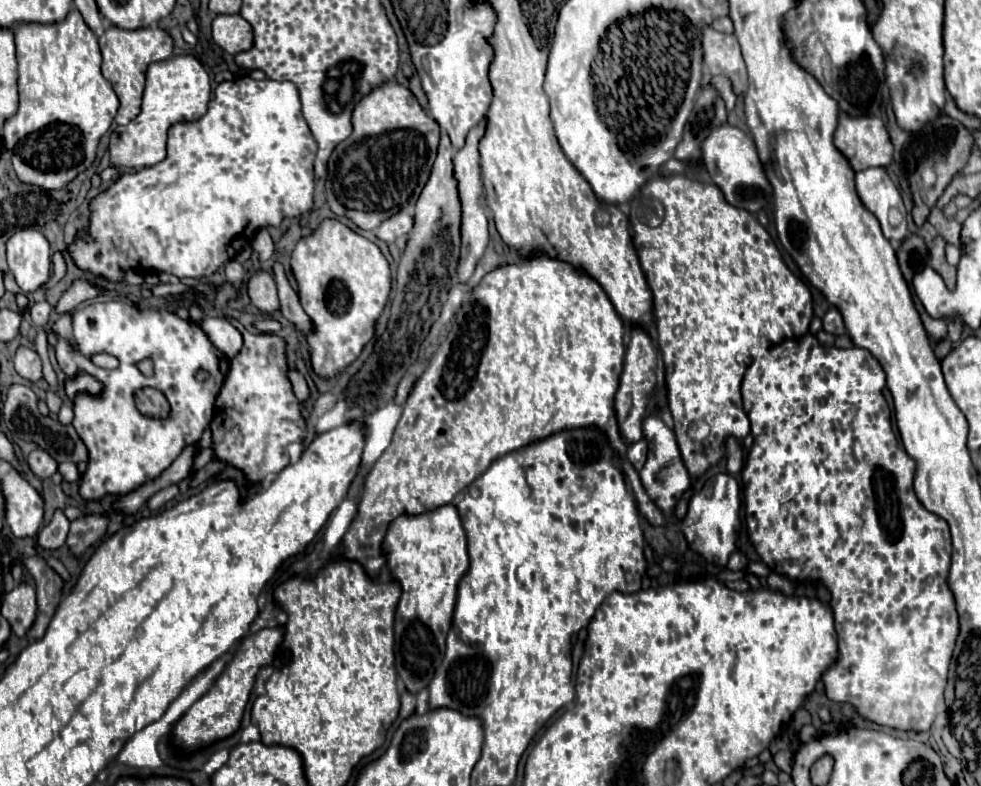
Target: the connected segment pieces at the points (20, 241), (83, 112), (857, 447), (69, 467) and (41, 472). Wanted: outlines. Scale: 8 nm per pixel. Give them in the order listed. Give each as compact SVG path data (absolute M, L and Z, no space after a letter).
M23 229L23 231L15 233L7 241L7 265L9 265L13 277L15 277L15 281L23 293L37 291L41 285L45 285L49 281L51 249L49 249L47 239L39 231L33 231L33 229Z
M71 9L61 23L21 23L15 25L13 31L19 63L19 111L5 121L5 147L13 153L13 169L23 183L39 185L41 189L63 189L63 185L69 185L79 173L93 165L99 139L107 133L117 115L119 99L113 85L101 75L97 37L77 9Z
M805 333L795 339L785 339L769 349L763 351L759 359L755 359L743 377L741 393L743 393L743 409L751 421L751 435L753 447L749 451L747 463L741 471L743 495L745 495L745 525L749 539L759 553L761 561L775 573L787 575L791 579L809 579L809 581L823 581L831 591L831 607L835 615L835 629L839 635L839 661L825 671L823 683L825 693L831 701L839 703L853 703L857 711L879 725L895 727L901 731L927 731L937 713L945 711L943 693L947 685L949 663L953 657L955 641L959 637L959 621L955 611L953 593L947 585L949 565L951 565L951 537L947 523L929 513L913 491L913 475L915 475L915 461L899 447L897 437L893 435L891 427L891 411L883 397L885 387L885 373L879 361L861 347L853 349L837 349L837 347L823 347L819 339L811 333Z
M61 463L59 465L59 473L63 475L63 481L67 481L67 483L75 483L75 481L79 481L79 469L77 469L77 465L75 463Z
M35 449L29 453L27 457L27 463L31 467L31 471L39 477L39 479L45 479L45 477L51 477L55 471L57 471L57 461L43 449Z

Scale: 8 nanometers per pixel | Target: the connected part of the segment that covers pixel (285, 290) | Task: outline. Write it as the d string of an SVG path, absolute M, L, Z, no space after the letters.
M275 263L273 265L273 279L277 283L277 291L279 291L279 301L281 301L281 313L285 319L289 319L291 323L295 323L295 327L305 333L311 323L309 323L309 317L305 315L305 311L301 309L301 303L299 303L299 297L297 293L291 289L289 281L287 281L287 275L285 275L285 269L281 263Z

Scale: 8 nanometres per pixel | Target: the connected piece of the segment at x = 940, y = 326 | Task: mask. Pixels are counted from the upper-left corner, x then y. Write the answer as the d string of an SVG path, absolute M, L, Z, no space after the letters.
M919 309L919 313L921 313L921 321L925 325L925 331L927 331L927 335L931 337L933 343L939 343L941 339L947 337L947 325L945 325L945 321L931 319L923 309Z

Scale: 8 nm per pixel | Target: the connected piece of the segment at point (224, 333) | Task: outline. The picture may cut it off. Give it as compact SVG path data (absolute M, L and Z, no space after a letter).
M205 317L201 323L201 329L207 333L211 343L227 357L235 357L235 353L239 353L239 349L243 347L241 333L227 319Z

